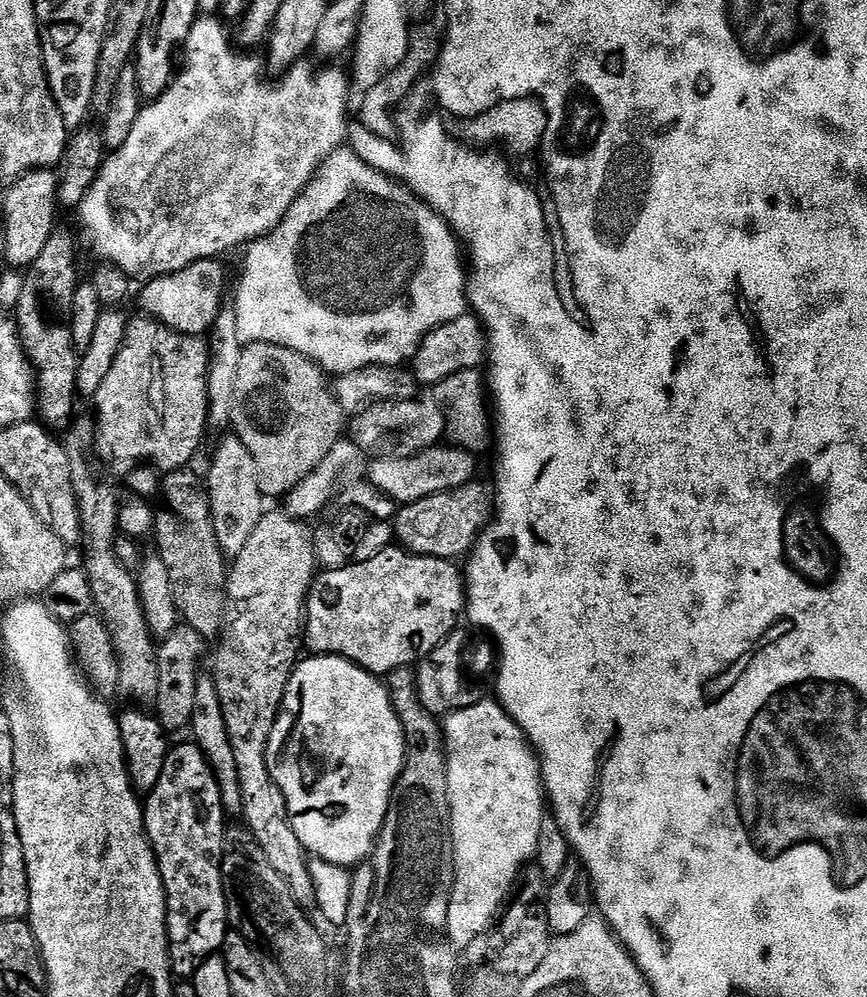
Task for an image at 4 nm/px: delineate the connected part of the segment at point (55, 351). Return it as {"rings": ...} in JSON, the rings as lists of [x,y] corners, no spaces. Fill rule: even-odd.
{"rings":[[[22,288],[14,319],[20,330],[24,351],[36,373],[36,412],[45,427],[59,432],[65,431],[74,419],[74,398],[76,391],[79,353],[74,346],[72,334],[67,325],[52,324],[43,312],[45,308],[68,308],[69,300],[36,300],[36,288]]]}

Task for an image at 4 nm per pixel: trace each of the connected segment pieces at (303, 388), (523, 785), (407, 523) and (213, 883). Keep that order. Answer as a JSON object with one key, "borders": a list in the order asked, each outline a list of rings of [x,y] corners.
{"borders":[[[[250,344],[241,351],[231,420],[231,431],[254,460],[258,486],[265,498],[287,497],[292,488],[309,476],[330,454],[330,450],[334,450],[346,432],[346,414],[336,400],[333,385],[324,369],[310,358],[277,344]]],[[[482,698],[466,710],[448,713],[447,716],[443,717],[442,731],[444,733],[444,754],[448,761],[448,805],[452,819],[452,853],[454,854],[454,870],[456,871],[456,880],[452,884],[452,897],[448,903],[446,939],[453,949],[462,950],[466,946],[470,946],[470,942],[474,942],[474,938],[478,938],[478,934],[482,934],[487,928],[492,927],[502,905],[509,899],[510,893],[513,891],[516,875],[535,857],[538,850],[538,832],[541,829],[542,818],[546,813],[546,793],[540,774],[540,762],[532,745],[528,743],[523,730],[514,722],[514,718],[510,718],[510,714],[495,699]]],[[[469,482],[449,492],[439,492],[413,504],[403,505],[394,517],[393,535],[405,551],[418,556],[438,557],[442,560],[456,560],[467,555],[477,537],[490,520],[494,504],[490,492],[477,482]]],[[[195,742],[180,744],[169,751],[162,766],[162,778],[158,786],[147,793],[143,801],[144,835],[152,845],[156,865],[164,883],[164,893],[168,899],[168,959],[177,977],[192,978],[208,956],[217,955],[224,947],[224,939],[230,931],[228,903],[222,882],[220,865],[226,855],[226,813],[222,804],[222,794],[212,772],[210,761]]]]}

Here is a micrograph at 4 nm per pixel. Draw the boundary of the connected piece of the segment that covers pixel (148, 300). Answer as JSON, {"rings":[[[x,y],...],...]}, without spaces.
{"rings":[[[216,258],[199,260],[180,271],[153,277],[140,294],[141,311],[187,336],[200,338],[211,333],[224,296],[224,268],[220,263]]]}

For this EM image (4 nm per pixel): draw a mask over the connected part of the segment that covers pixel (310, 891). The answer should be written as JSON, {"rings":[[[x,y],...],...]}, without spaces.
{"rings":[[[265,511],[254,529],[254,534],[250,534],[250,542],[242,546],[242,554],[238,554],[231,561],[226,581],[224,627],[220,629],[220,645],[216,648],[216,661],[210,667],[210,673],[217,684],[222,717],[225,719],[226,732],[238,768],[238,782],[241,783],[244,803],[243,823],[258,842],[260,851],[264,853],[270,866],[274,866],[282,882],[286,882],[294,902],[298,902],[300,908],[312,910],[316,908],[316,891],[314,878],[308,869],[310,856],[304,851],[302,842],[298,842],[298,834],[294,834],[292,823],[288,821],[286,798],[282,790],[278,790],[266,762],[268,739],[280,713],[288,689],[288,679],[292,677],[292,670],[298,663],[298,657],[301,655],[299,652],[302,652],[302,629],[306,623],[308,590],[318,575],[316,541],[313,533],[308,533],[308,526],[305,521],[288,515],[287,511]]]}

